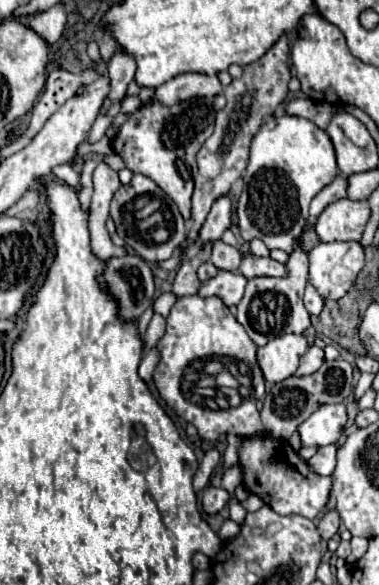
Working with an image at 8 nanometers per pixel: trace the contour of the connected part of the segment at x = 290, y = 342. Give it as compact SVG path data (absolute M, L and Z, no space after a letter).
M283 335L269 341L265 347L257 349L257 363L263 371L263 377L269 383L279 383L291 377L299 365L299 359L309 349L305 335Z

